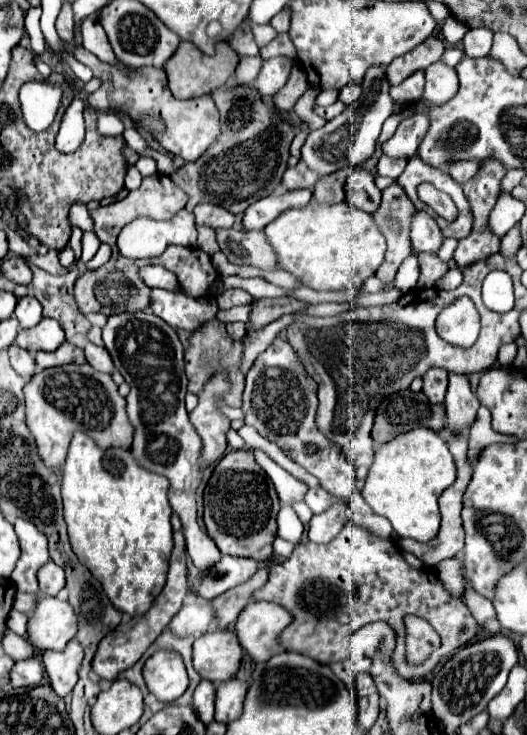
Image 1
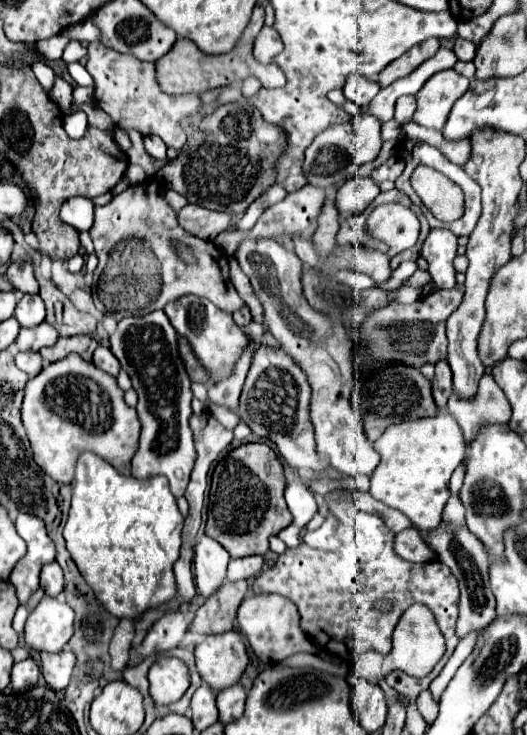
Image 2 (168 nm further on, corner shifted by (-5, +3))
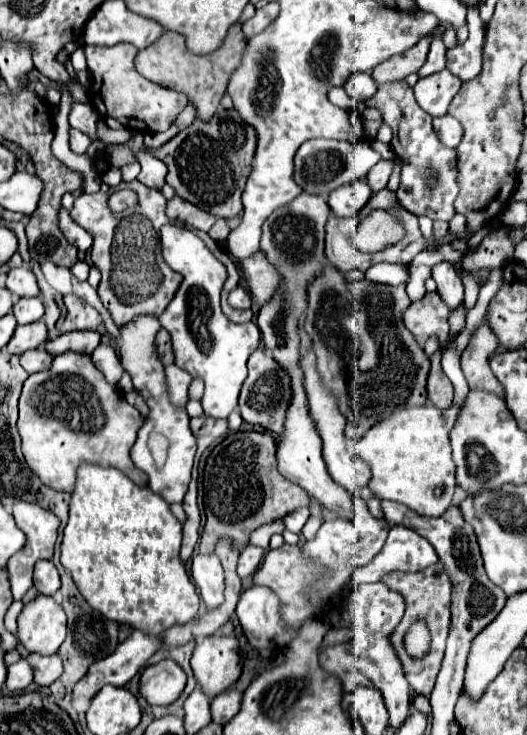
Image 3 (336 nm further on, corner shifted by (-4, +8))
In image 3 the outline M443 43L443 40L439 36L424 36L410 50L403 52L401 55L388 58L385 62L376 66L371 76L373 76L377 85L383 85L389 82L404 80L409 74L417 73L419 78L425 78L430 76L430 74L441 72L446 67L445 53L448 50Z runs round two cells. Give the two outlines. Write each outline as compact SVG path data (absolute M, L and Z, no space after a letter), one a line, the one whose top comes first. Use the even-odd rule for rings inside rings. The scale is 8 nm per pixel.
M424 36L410 50L395 55L376 66L371 73L377 85L404 80L409 74L419 71L425 64L432 36Z
M439 36L432 37L426 62L417 72L419 78L425 78L430 76L430 74L436 74L436 72L441 72L441 70L445 69L445 53L448 49L443 43L443 40Z

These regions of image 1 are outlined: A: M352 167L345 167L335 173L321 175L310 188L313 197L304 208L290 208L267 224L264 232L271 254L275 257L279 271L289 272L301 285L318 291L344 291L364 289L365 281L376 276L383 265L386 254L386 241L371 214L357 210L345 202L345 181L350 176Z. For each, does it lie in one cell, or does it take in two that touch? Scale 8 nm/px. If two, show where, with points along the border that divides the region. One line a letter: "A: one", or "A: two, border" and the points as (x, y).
A: two, border (313, 197), (322, 202), (343, 201)

